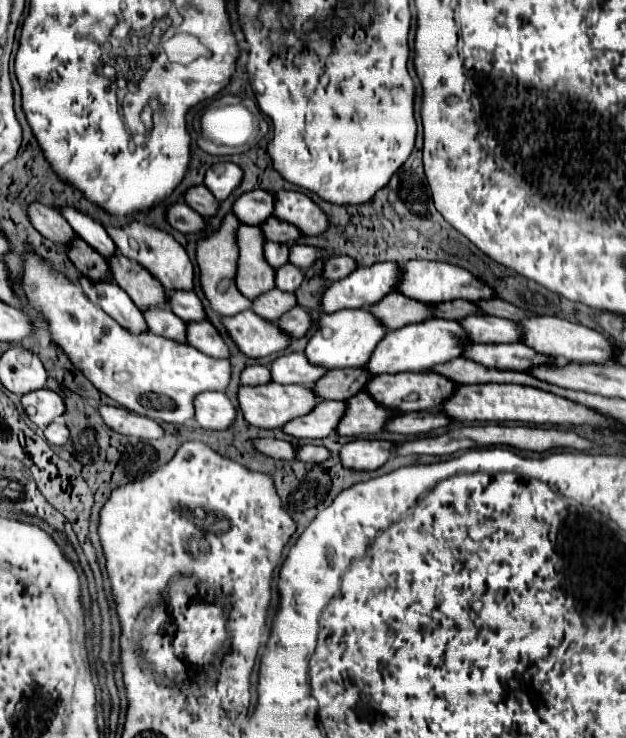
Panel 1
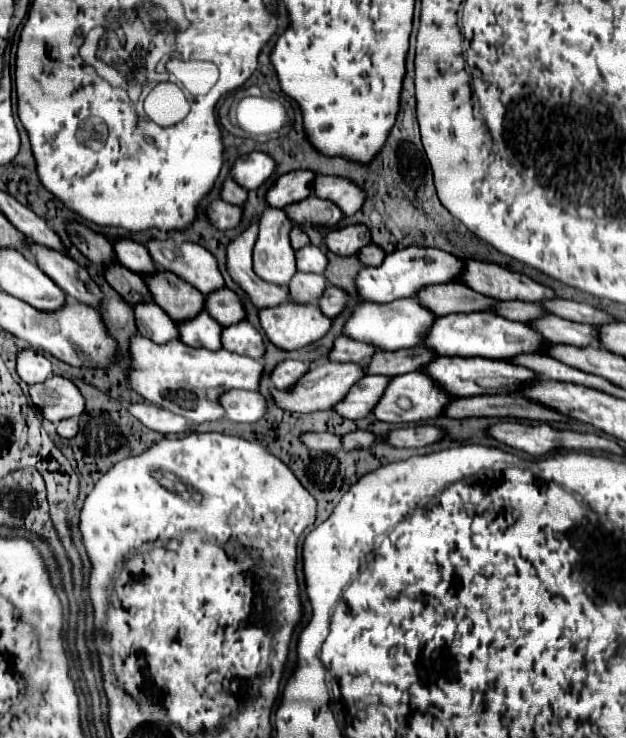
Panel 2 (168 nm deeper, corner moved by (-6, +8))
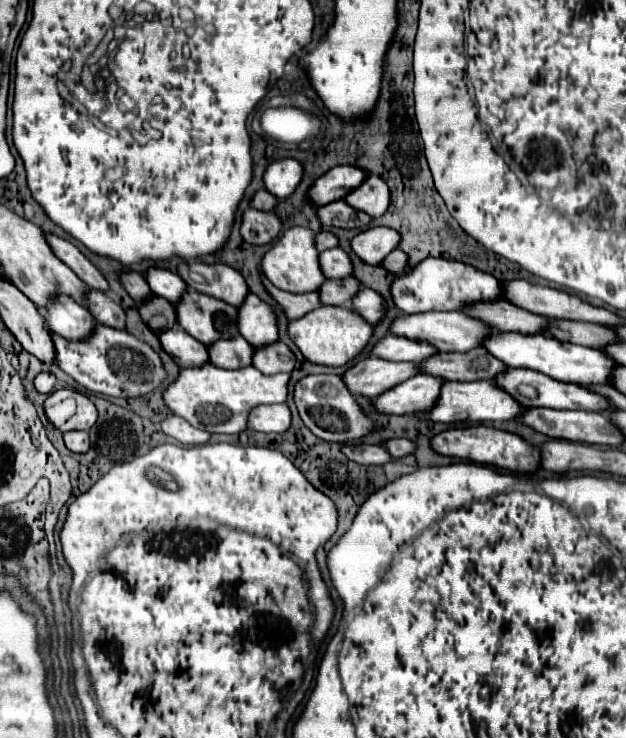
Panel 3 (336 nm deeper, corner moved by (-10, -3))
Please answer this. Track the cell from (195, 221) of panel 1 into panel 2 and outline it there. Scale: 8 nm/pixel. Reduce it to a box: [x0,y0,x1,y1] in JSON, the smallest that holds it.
[207,200,241,230]

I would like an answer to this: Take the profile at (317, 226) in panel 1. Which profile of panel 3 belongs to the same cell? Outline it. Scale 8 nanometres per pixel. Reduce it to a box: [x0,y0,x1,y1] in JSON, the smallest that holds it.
[345,177,391,217]

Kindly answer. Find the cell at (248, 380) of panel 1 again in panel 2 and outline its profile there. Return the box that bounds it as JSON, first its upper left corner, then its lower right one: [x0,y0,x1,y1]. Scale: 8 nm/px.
[269,360,309,390]

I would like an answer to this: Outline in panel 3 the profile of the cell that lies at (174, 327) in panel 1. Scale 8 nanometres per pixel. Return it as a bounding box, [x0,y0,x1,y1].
[209,335,255,369]

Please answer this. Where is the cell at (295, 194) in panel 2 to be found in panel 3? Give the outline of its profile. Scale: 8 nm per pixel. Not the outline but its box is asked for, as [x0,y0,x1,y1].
[309,165,369,205]

